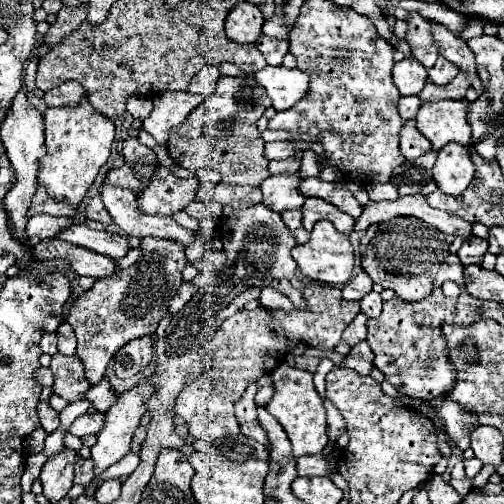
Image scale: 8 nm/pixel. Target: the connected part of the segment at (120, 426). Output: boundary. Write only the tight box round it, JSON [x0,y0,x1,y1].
[84,385,152,497]

